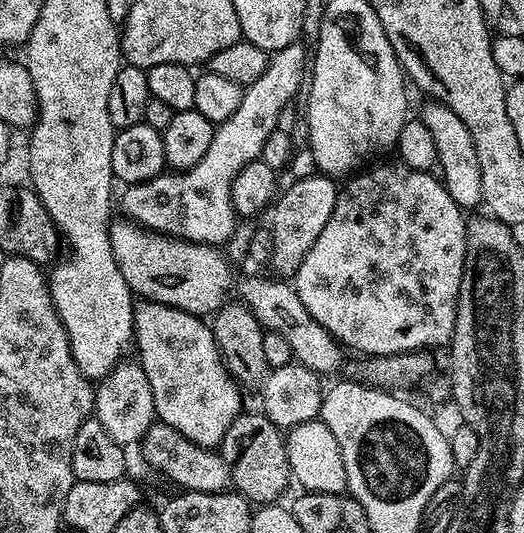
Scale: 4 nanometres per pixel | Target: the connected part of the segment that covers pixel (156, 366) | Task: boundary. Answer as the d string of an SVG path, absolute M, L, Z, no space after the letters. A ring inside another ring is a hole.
M141 299L133 307L133 340L147 383L151 383L160 424L175 427L208 449L220 446L227 427L243 411L243 389L229 373L212 328L193 313Z

